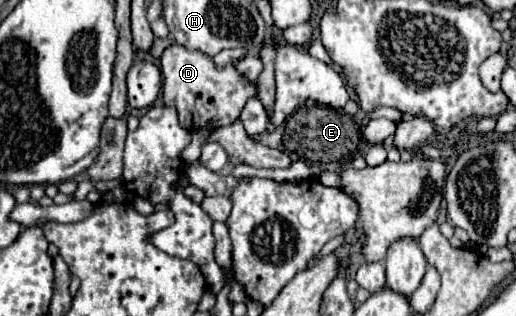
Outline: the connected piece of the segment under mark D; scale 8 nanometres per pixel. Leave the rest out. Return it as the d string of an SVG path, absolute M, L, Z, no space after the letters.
M170 44L162 58L162 96L164 104L172 104L180 112L180 124L188 130L202 128L208 120L216 120L220 126L232 124L248 98L256 96L254 84L244 84L242 76L236 72L234 64L226 64L224 68L216 68L214 60L198 50L188 50L180 44Z

